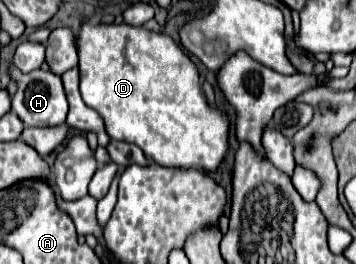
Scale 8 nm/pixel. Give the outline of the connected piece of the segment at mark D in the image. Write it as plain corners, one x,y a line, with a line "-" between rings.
83,22
77,32
77,48
81,96
85,104
101,114
109,138
137,144
147,160
163,168
197,168
213,172
223,164
229,152
229,114
207,102
197,66
171,36
129,24
91,26

